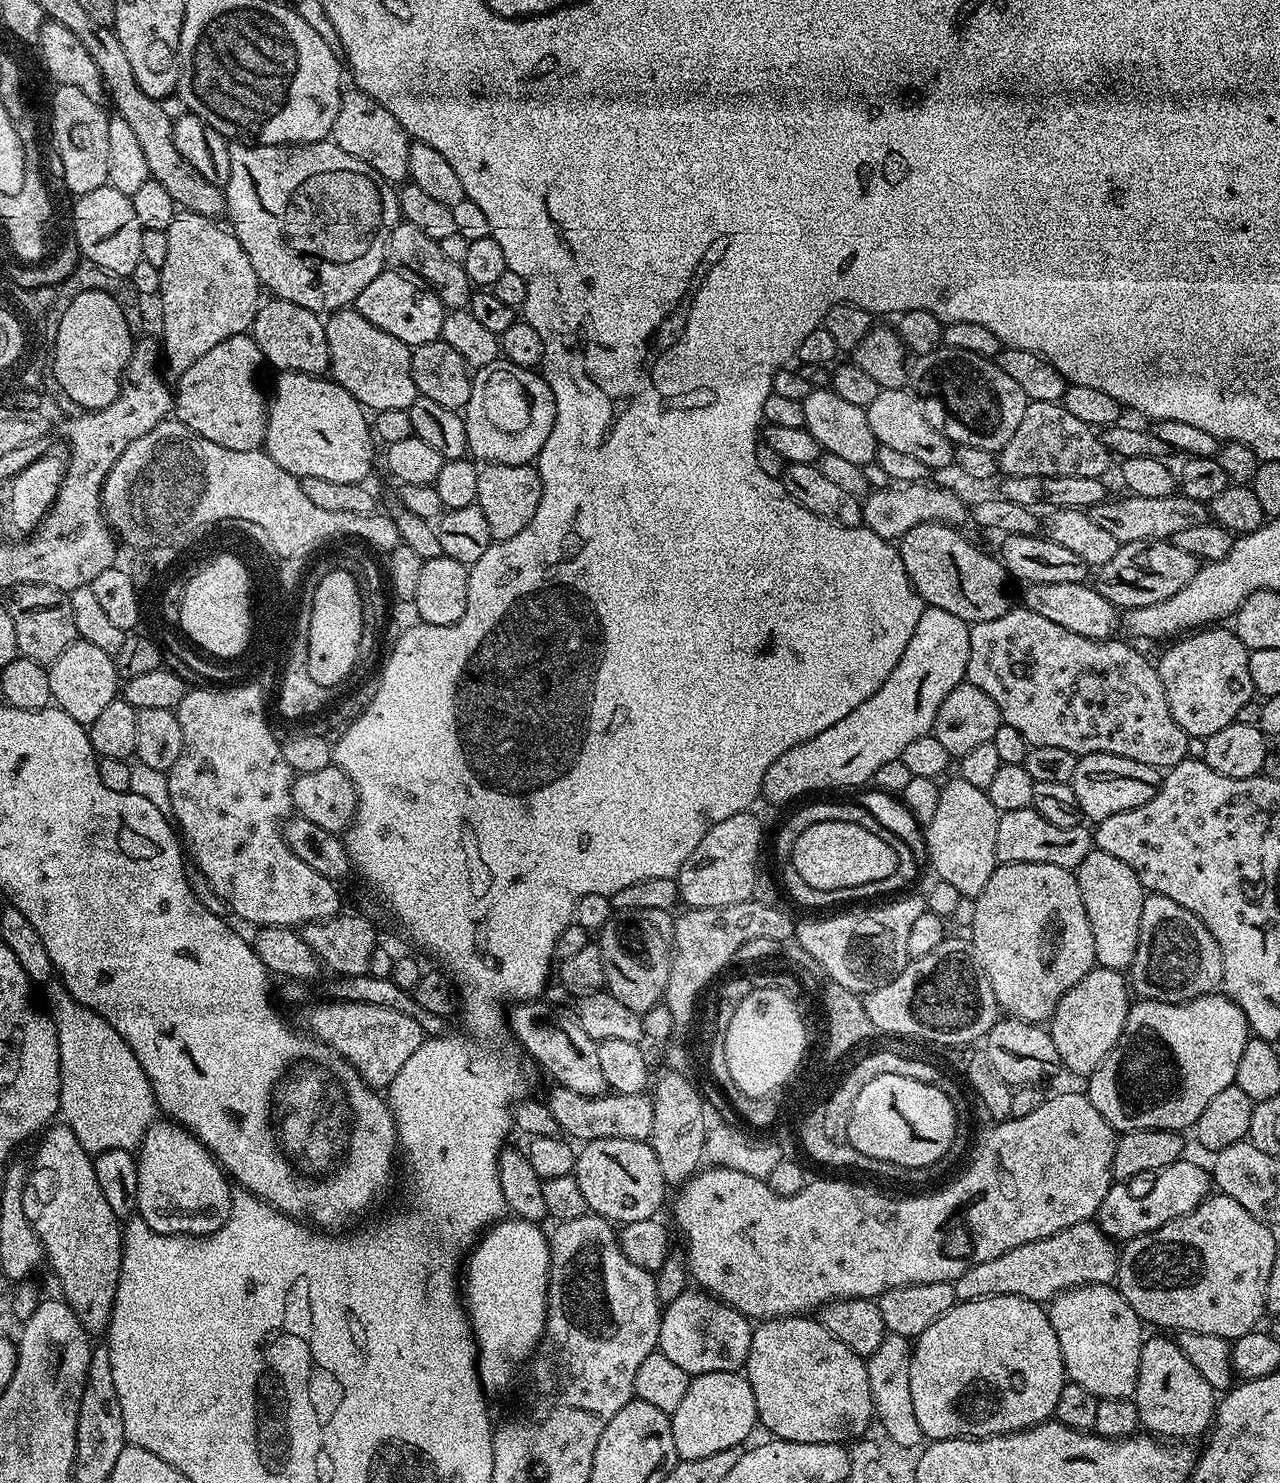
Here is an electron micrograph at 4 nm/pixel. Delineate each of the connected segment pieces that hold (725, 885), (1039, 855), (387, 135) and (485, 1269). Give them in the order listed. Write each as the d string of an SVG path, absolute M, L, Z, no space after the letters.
M751 811L739 812L713 824L706 838L694 846L694 854L682 862L679 874L674 877L680 891L681 905L688 908L717 908L752 899L756 874L761 867L760 843L764 840L760 820L752 815Z
M1032 807L1023 808L1022 810L1010 810L1009 812L1000 813L998 822L998 838L994 838L994 850L996 859L1000 864L1017 864L1018 862L1042 862L1043 864L1053 864L1075 870L1086 858L1086 854L1093 851L1094 836L1091 831L1086 830L1083 823L1078 826L1054 826L1042 818Z
M359 90L345 91L340 97L338 118L334 118L331 139L346 154L354 154L362 162L366 162L379 175L381 180L389 182L403 181L408 176L408 145L410 137L404 127L374 98Z
M505 1218L492 1225L477 1239L466 1260L466 1275L462 1280L462 1299L476 1337L476 1369L485 1393L504 1392L512 1384L516 1371L531 1361L544 1338L548 1317L548 1275L550 1274L549 1237L540 1224L528 1220Z

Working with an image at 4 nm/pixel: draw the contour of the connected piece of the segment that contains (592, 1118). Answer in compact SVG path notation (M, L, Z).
M560 1085L553 1089L549 1096L546 1096L548 1109L557 1119L561 1131L571 1139L587 1142L604 1137L624 1137L631 1140L648 1140L651 1137L654 1106L649 1093L622 1095L608 1092L603 1096L588 1096L566 1090Z

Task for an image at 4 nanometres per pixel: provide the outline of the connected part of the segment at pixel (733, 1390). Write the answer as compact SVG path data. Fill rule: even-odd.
M711 1372L710 1374L693 1376L688 1381L688 1389L678 1410L671 1412L670 1419L676 1455L680 1460L710 1458L710 1454L718 1454L718 1450L740 1448L743 1445L743 1440L758 1428L754 1390L750 1386L747 1375L740 1372Z

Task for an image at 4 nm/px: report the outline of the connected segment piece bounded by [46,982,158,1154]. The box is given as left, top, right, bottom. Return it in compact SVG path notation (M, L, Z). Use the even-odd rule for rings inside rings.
M59 982L47 985L46 1011L52 1017L58 1034L58 1058L60 1059L60 1111L63 1123L74 1130L74 1138L89 1154L108 1150L136 1150L144 1140L146 1130L157 1119L158 1109L150 1078L134 1058L134 1050L94 1010L82 1006Z

